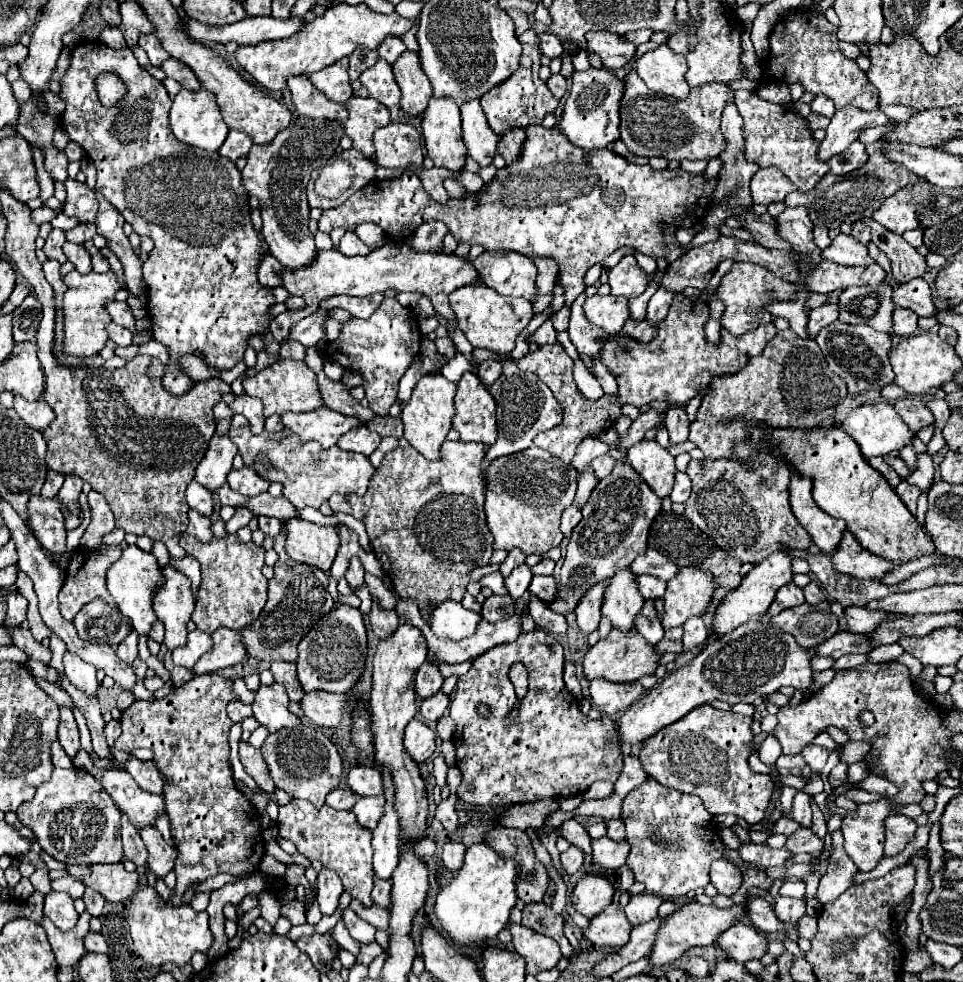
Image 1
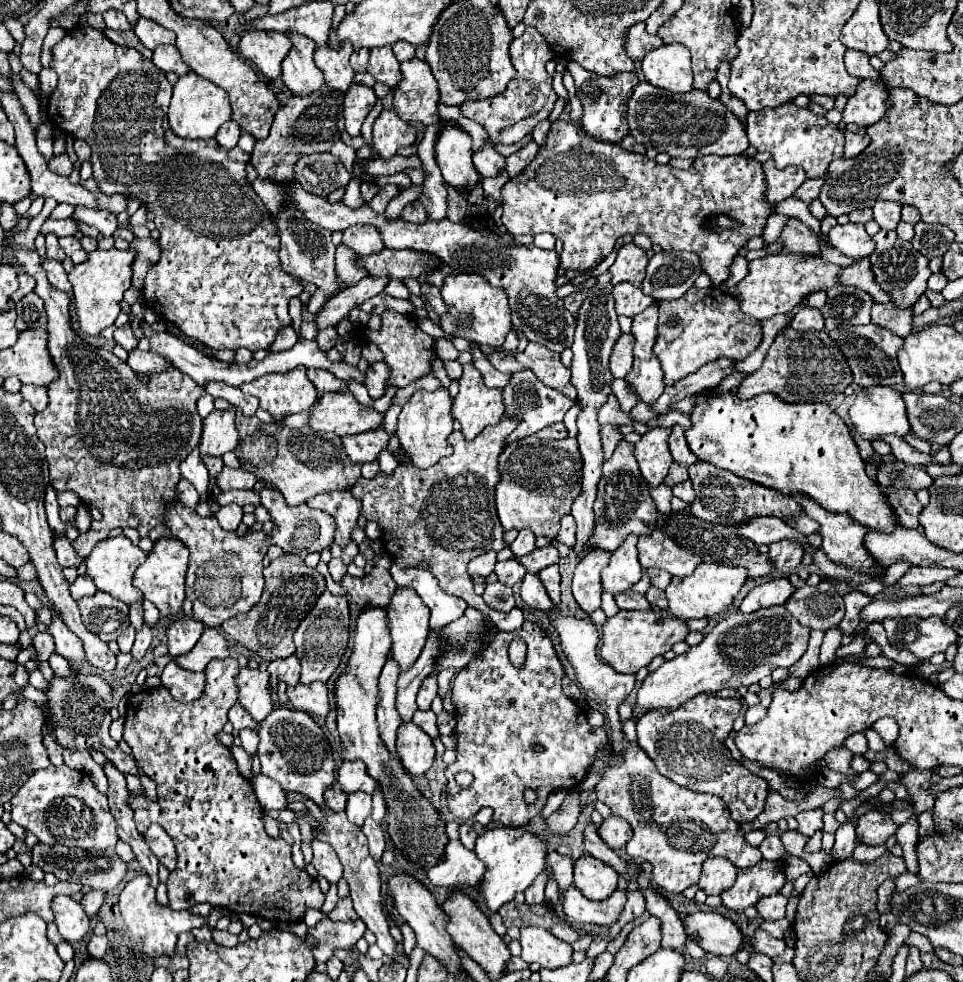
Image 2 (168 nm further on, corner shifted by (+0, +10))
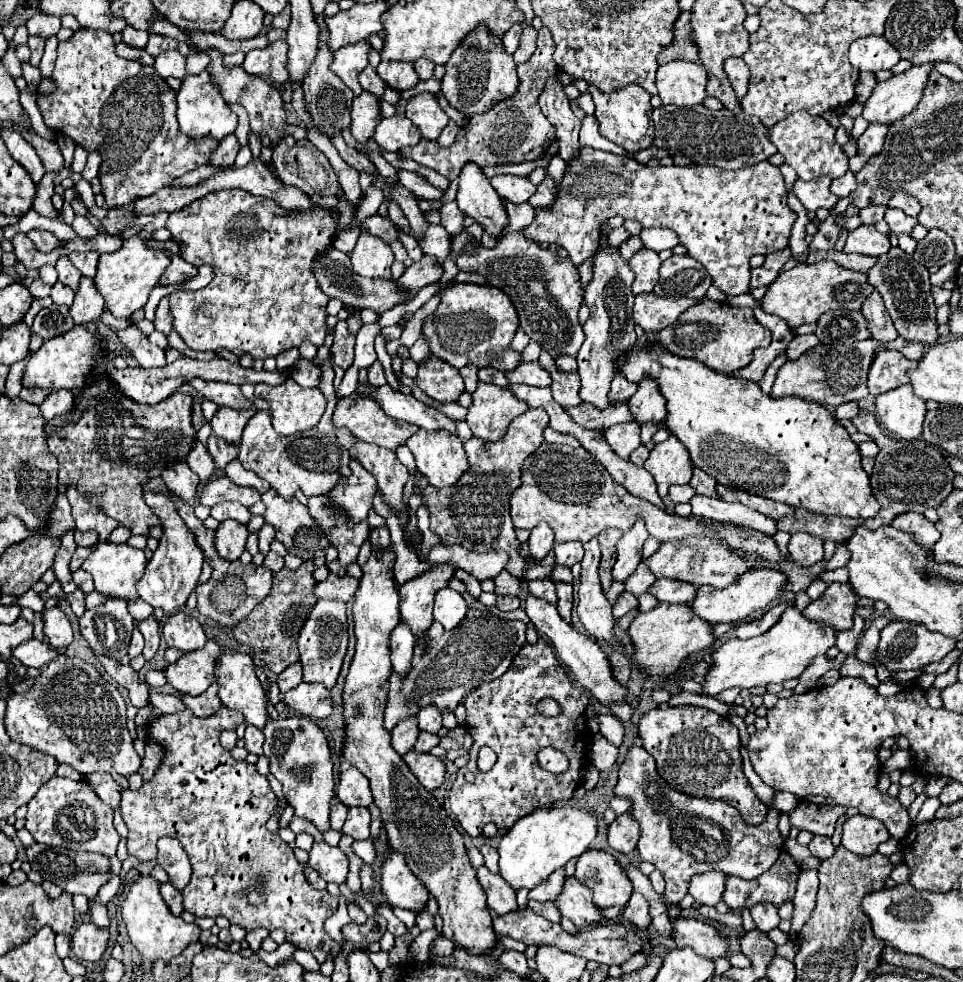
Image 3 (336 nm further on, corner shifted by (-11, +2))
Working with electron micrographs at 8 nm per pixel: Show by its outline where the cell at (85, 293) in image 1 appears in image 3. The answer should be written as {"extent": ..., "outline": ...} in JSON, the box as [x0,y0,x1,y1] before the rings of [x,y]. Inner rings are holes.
{"extent":[94,236,170,318],"outline":[[[130,236],[122,242],[122,248],[112,254],[100,254],[98,274],[94,278],[98,292],[104,296],[106,306],[116,318],[130,318],[138,308],[148,302],[152,288],[158,284],[160,276],[166,272],[170,256],[164,250],[154,250],[140,236]]]}

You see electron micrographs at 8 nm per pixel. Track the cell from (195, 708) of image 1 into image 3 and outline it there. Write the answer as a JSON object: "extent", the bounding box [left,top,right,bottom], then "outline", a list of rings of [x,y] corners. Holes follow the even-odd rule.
{"extent":[122,706,342,964],"outline":[[[220,706],[212,718],[196,718],[190,710],[182,710],[170,716],[154,720],[148,728],[150,738],[158,740],[166,750],[166,756],[156,770],[154,778],[144,782],[138,790],[124,790],[122,794],[122,818],[128,824],[128,852],[142,862],[156,860],[156,842],[162,836],[176,838],[186,850],[192,864],[192,880],[184,888],[184,910],[194,916],[218,918],[224,916],[230,924],[244,928],[246,932],[256,928],[282,928],[286,938],[296,948],[302,948],[322,964],[328,956],[336,958],[342,952],[342,944],[332,940],[324,930],[324,920],[338,910],[338,900],[328,890],[316,890],[308,884],[292,848],[282,842],[278,834],[266,828],[266,822],[276,812],[276,794],[268,780],[256,772],[254,764],[234,760],[232,754],[220,746],[218,736],[224,730],[236,730],[244,722],[240,714]]]}

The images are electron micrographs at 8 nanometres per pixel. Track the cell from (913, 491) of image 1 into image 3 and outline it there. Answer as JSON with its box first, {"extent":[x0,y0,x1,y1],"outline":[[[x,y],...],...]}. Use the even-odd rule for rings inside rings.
{"extent":[892,512,940,546],"outline":[[[916,512],[900,514],[900,518],[892,520],[892,526],[912,532],[926,546],[934,546],[934,542],[940,538],[940,532],[934,528],[934,524],[930,520],[926,520],[922,514],[916,514]]]}

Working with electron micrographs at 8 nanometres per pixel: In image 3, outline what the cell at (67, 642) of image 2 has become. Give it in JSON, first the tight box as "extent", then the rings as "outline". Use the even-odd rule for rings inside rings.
{"extent":[42,606,72,646],"outline":[[[58,606],[44,610],[42,620],[44,620],[44,636],[48,638],[50,646],[68,646],[72,642],[70,622]]]}

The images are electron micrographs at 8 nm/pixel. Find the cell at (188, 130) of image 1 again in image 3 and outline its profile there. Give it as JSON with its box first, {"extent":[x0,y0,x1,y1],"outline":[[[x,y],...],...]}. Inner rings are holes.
{"extent":[176,70,238,140],"outline":[[[208,70],[196,74],[196,76],[186,76],[182,80],[182,86],[176,94],[176,104],[178,104],[178,110],[176,110],[176,118],[178,118],[178,124],[180,124],[180,130],[186,134],[186,136],[192,136],[192,138],[200,138],[204,134],[212,134],[216,140],[228,136],[228,134],[234,134],[236,130],[236,124],[238,124],[238,118],[236,114],[228,108],[228,104],[224,102],[218,86],[214,84],[212,76]]]}

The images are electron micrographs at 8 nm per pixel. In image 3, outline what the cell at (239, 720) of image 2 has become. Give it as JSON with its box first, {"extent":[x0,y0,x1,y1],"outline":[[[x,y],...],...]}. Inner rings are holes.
{"extent":[244,726,264,756],"outline":[[[248,726],[246,728],[246,736],[244,736],[244,742],[246,742],[246,750],[250,754],[256,754],[256,756],[262,756],[262,744],[264,744],[264,734],[260,734],[260,730],[256,730],[254,726]]]}

